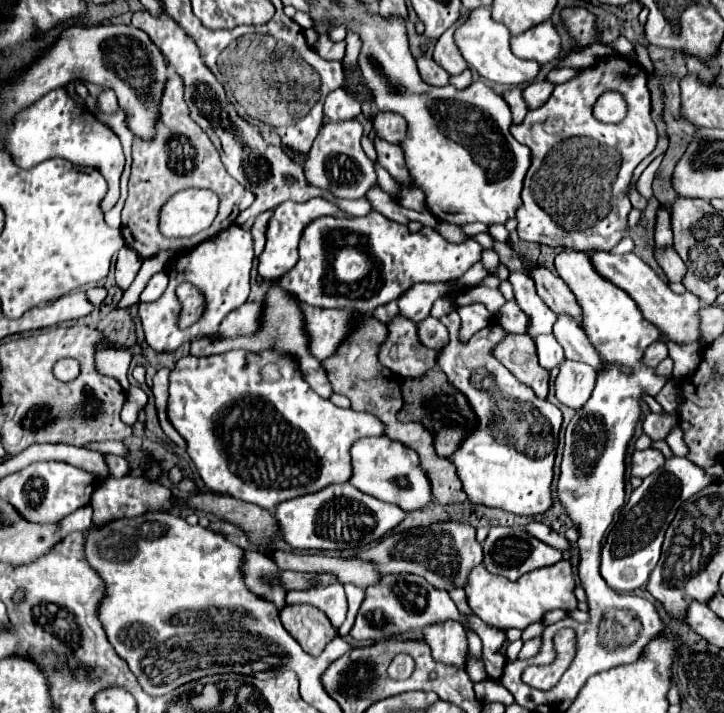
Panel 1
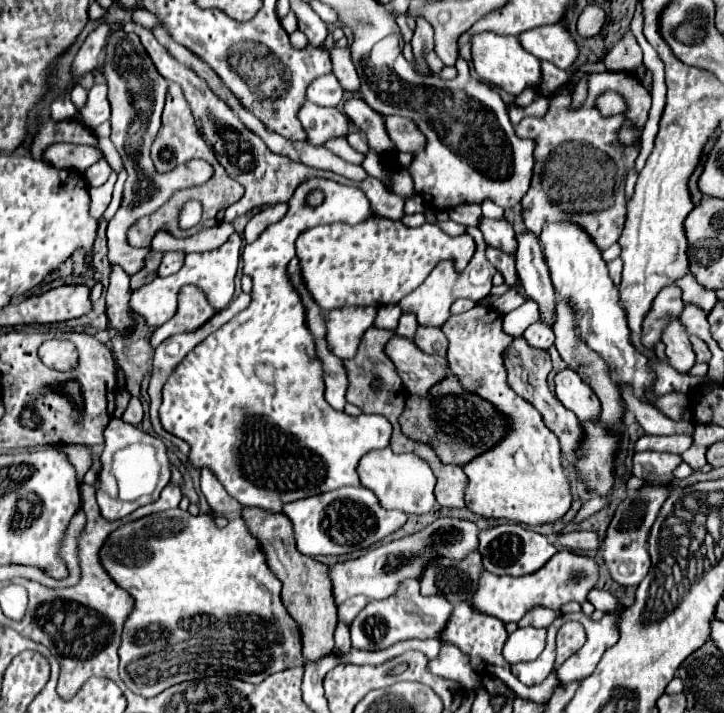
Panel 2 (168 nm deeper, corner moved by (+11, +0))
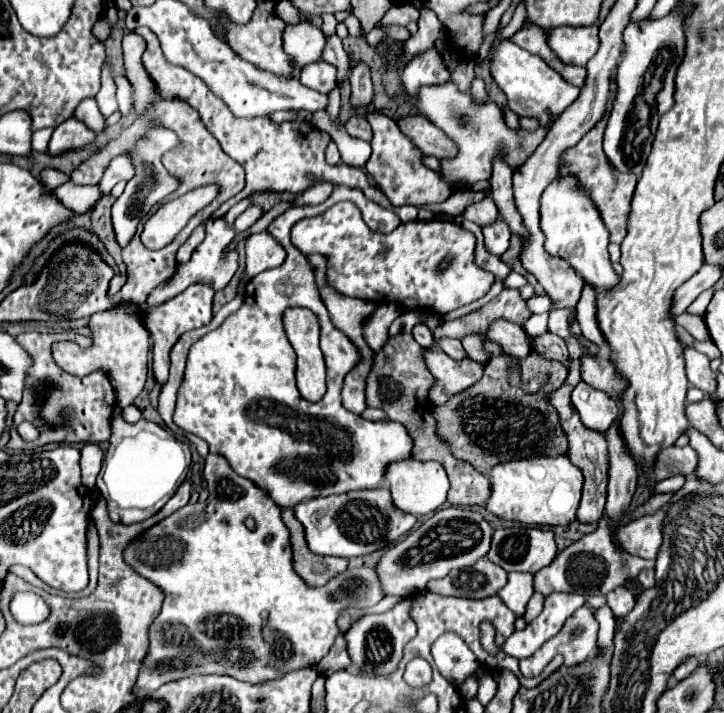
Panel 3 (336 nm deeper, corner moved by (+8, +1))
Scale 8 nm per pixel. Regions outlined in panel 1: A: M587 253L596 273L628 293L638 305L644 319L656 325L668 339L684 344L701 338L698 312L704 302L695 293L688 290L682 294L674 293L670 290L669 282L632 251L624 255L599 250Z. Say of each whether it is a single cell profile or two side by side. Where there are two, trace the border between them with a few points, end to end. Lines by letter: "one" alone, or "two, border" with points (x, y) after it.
A: one

